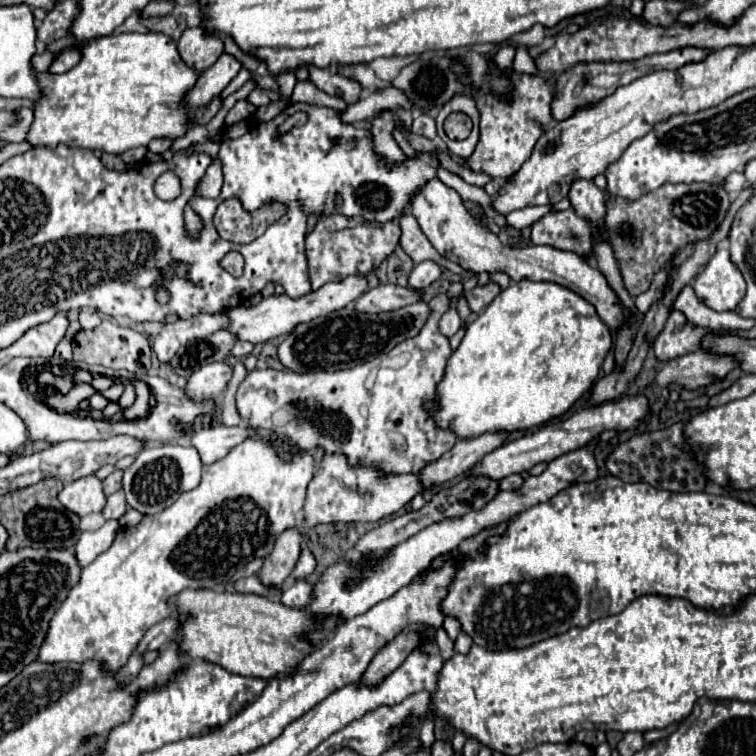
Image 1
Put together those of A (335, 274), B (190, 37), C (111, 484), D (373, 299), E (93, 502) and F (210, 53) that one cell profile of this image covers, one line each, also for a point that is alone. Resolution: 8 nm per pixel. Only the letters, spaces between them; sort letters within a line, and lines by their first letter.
A
B F
C
D
E

